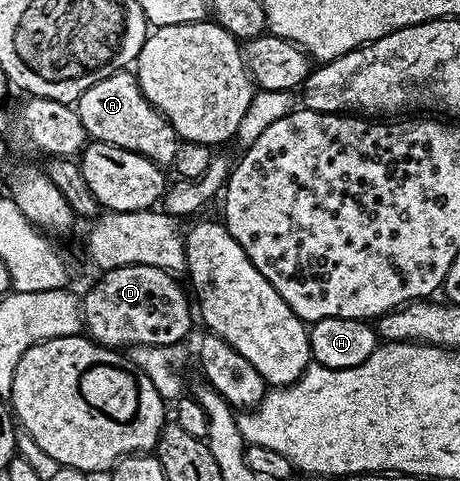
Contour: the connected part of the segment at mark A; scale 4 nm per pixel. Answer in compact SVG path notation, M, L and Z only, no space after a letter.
M133 72L113 73L108 79L88 87L88 91L84 91L84 95L78 97L76 112L80 123L86 128L87 138L103 141L133 153L139 153L163 167L173 166L176 159L176 151L180 144L178 133L167 123L166 118L152 107L152 103L148 103L148 99L144 99L144 95L138 86L137 76Z

